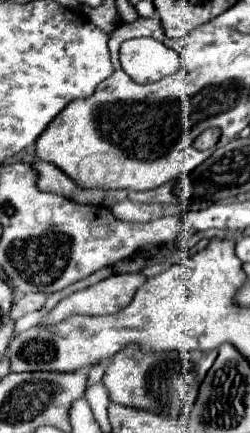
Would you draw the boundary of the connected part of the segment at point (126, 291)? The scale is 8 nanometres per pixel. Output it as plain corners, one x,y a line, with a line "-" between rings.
113,274
85,290
79,290
65,300
61,300
43,320
41,326
57,324
61,320
67,320
69,316
81,314
81,316
99,316
115,314
123,306
131,302
137,288
147,278
143,274

